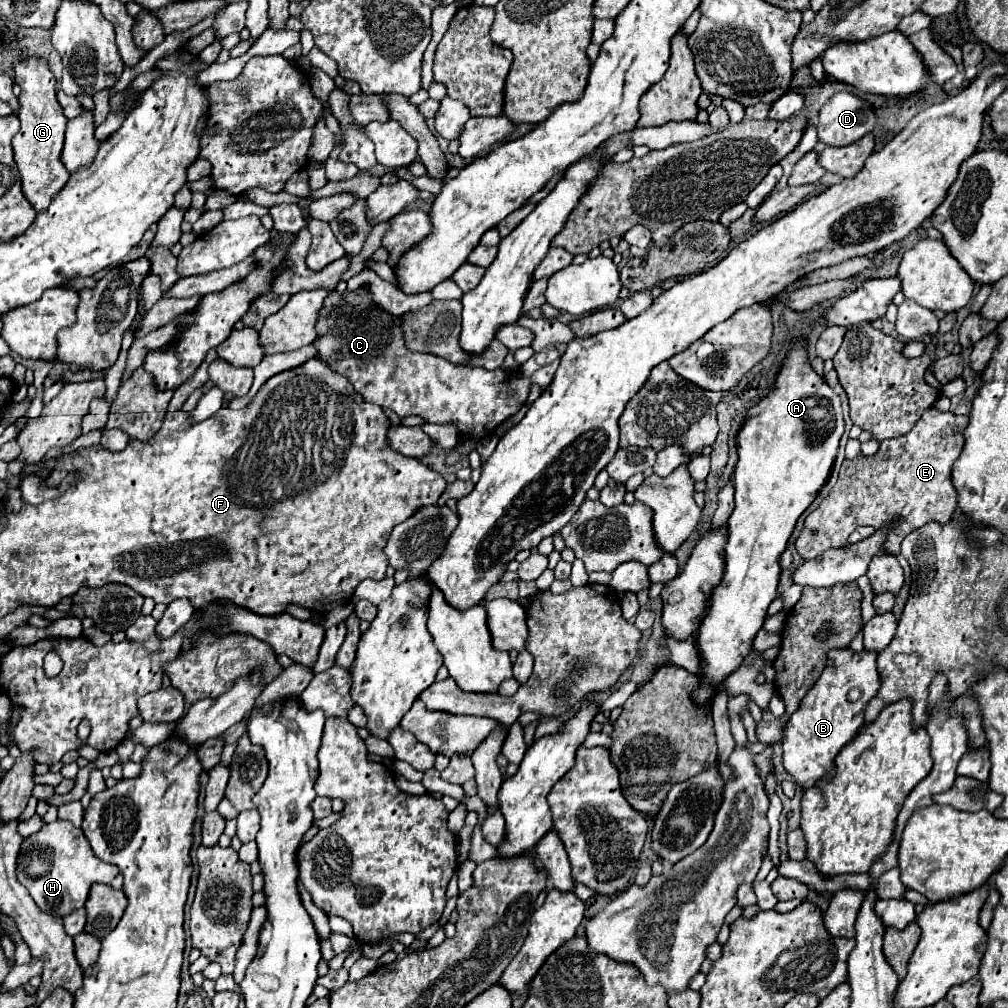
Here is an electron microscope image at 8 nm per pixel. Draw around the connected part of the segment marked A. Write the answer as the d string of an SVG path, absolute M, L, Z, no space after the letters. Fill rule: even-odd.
M806 337L792 339L792 349L788 351L772 391L760 399L758 405L750 407L746 421L742 423L736 435L738 463L734 469L736 485L736 509L728 519L728 545L726 545L726 573L712 591L710 611L704 617L704 623L696 631L696 645L702 655L702 679L700 689L696 689L694 701L708 703L714 699L716 689L722 685L722 679L742 665L742 659L752 651L752 637L762 629L768 605L778 597L778 577L780 565L778 557L784 553L786 543L794 531L798 517L812 505L820 487L828 481L832 463L836 459L838 441L844 433L844 419L840 409L840 399L832 387L816 375L810 365L806 351Z

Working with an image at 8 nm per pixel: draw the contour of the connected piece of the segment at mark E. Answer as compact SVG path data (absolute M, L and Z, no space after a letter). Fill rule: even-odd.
M938 409L924 411L922 419L914 425L914 429L902 437L888 439L880 443L880 449L872 457L856 455L854 459L844 459L840 477L836 485L830 489L830 493L822 499L816 511L812 511L804 519L804 527L796 539L796 551L802 559L814 559L820 553L828 549L840 549L846 545L848 537L854 533L856 527L870 525L874 529L880 529L884 525L892 525L888 531L888 537L884 541L884 551L890 555L900 553L902 539L912 533L914 529L936 521L940 525L946 525L952 521L956 513L956 489L950 479L950 469L956 463L962 447L964 447L964 429L968 425L968 417L954 417L954 413L944 413Z

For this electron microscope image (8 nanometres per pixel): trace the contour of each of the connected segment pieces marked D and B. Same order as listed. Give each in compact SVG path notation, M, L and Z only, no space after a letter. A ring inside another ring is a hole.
M836 93L828 99L818 117L816 129L824 145L850 145L870 133L876 125L876 115L870 105L852 93Z
M850 647L832 649L826 655L826 667L814 687L804 695L800 707L794 715L790 715L782 747L784 747L784 767L790 775L796 777L802 789L810 789L824 775L832 773L834 757L848 745L864 723L864 709L868 701L880 689L880 675L876 671L876 651L852 651ZM860 689L860 699L850 703L848 691Z

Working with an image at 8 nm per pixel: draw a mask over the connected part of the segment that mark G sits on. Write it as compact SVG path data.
M30 53L16 55L14 57L14 81L22 87L18 95L20 131L12 139L14 159L18 165L20 177L22 177L22 191L26 199L32 203L36 211L44 211L52 203L52 197L64 187L64 183L70 177L64 165L60 163L68 119L64 117L62 107L56 99L56 79L52 71L48 69L46 59L38 55L30 55Z

